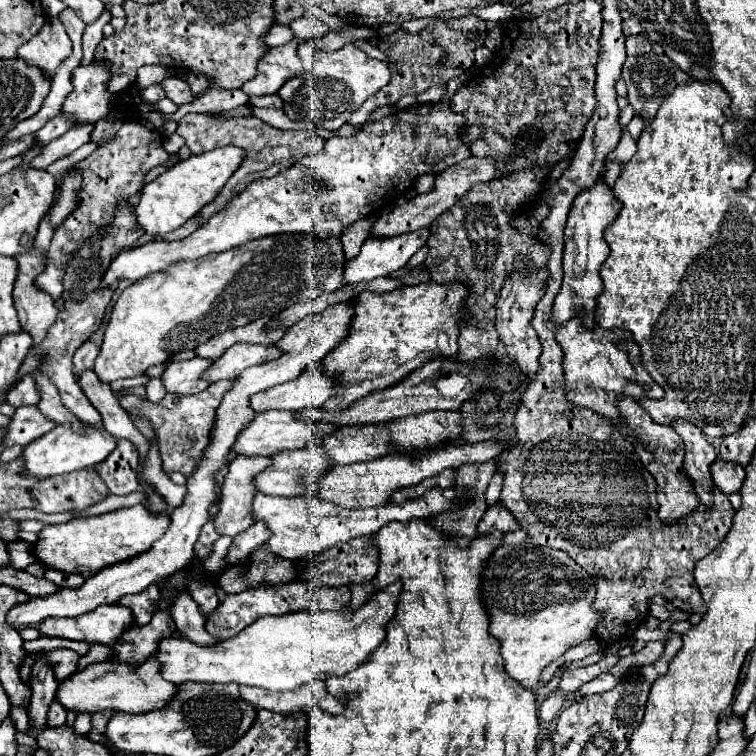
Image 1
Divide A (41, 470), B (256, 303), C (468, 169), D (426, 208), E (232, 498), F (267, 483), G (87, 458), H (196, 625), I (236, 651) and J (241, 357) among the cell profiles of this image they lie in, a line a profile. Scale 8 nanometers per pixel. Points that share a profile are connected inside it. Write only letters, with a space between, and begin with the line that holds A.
A G
B
C D
E
F
H
I
J

